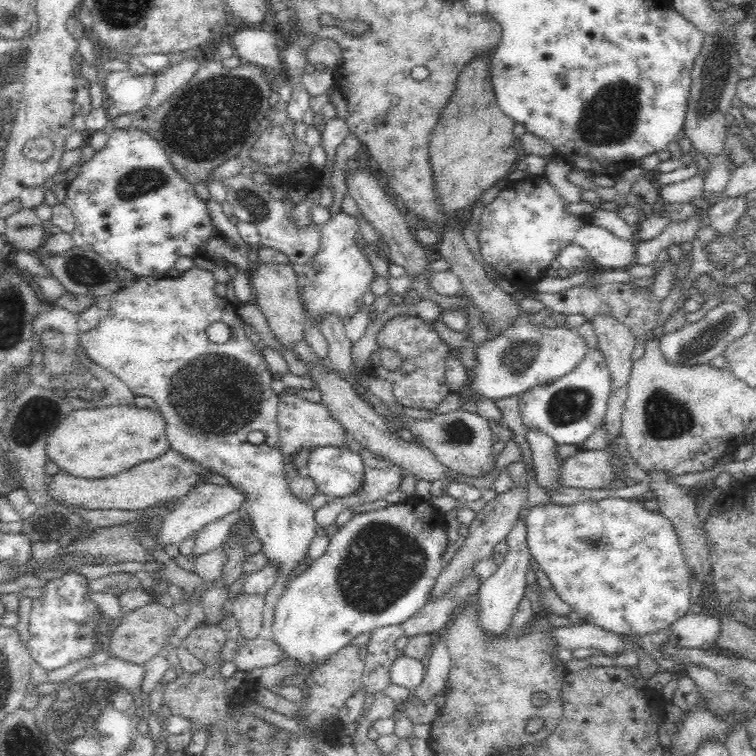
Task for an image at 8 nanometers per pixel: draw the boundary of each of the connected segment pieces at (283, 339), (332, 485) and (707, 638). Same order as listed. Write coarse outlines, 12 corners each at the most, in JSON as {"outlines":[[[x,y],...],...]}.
{"outlines":[[[254,264],[256,304],[288,349],[309,327],[296,268]],[[348,446],[309,450],[305,475],[328,497],[360,490],[364,462]],[[685,614],[669,626],[677,647],[715,646],[718,617]]]}

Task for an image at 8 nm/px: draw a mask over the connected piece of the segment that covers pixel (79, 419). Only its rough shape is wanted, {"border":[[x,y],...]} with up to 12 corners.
{"border":[[72,409],[47,438],[60,471],[99,479],[168,449],[158,409]]}

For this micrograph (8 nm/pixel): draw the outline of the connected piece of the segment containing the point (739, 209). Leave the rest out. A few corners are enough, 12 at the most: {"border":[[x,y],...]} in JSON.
{"border":[[745,196],[725,198],[709,209],[716,234],[732,236],[745,214]]}

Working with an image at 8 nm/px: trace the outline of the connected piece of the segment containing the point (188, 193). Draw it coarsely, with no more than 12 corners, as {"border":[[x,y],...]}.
{"border":[[114,129],[63,204],[74,245],[166,276],[212,236],[154,137]]}

